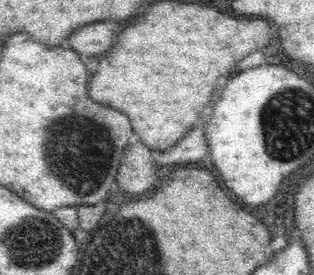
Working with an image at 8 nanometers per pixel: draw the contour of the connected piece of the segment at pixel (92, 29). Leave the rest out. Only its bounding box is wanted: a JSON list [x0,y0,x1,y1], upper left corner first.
[68,22,114,56]

